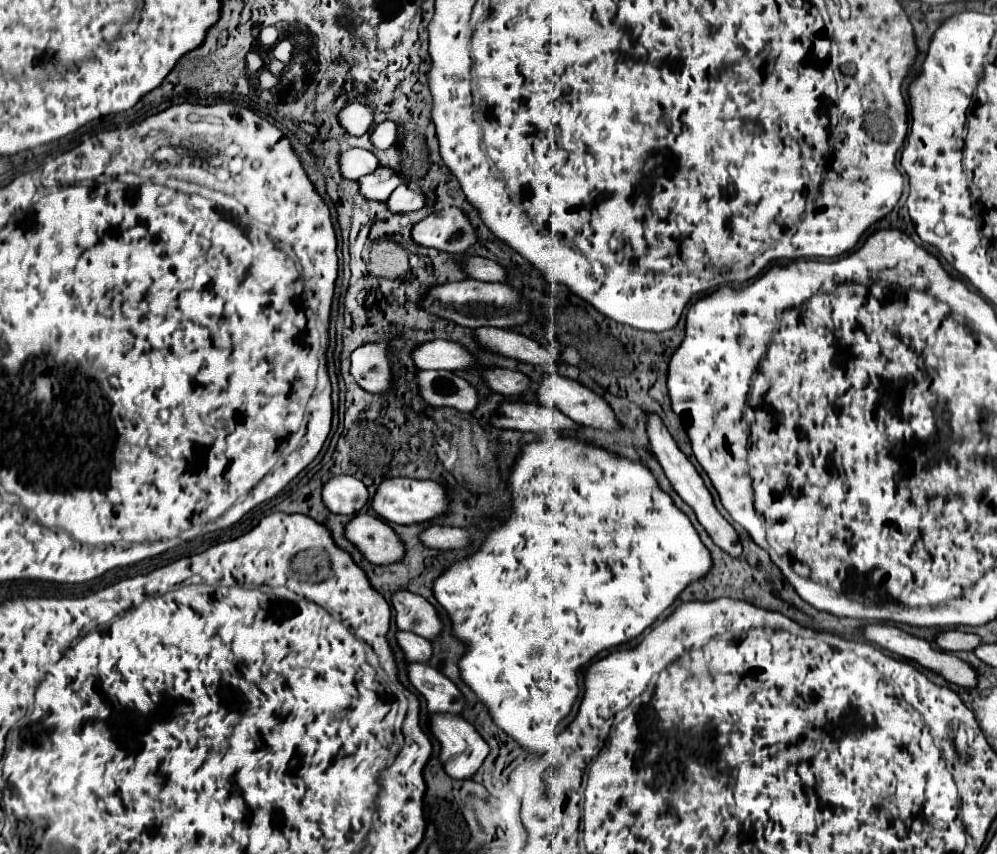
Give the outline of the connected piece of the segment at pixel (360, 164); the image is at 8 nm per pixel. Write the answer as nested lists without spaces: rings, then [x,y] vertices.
[[[346,149],[340,157],[340,171],[346,179],[360,179],[364,173],[372,173],[372,169],[378,169],[380,161],[372,151],[366,149]]]

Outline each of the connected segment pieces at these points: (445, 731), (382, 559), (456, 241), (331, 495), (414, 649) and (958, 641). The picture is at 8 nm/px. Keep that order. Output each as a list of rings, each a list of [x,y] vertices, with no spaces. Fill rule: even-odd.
[[[432,715],[432,733],[440,741],[440,761],[454,779],[472,779],[490,753],[474,725],[454,715]]]
[[[354,515],[352,521],[346,525],[346,537],[364,553],[364,557],[370,563],[388,565],[392,561],[404,561],[404,549],[406,549],[404,541],[400,541],[400,537],[396,537],[396,533],[392,533],[392,527],[378,517]]]
[[[448,205],[414,225],[412,239],[446,253],[466,253],[478,241],[478,231],[462,207]]]
[[[338,475],[324,485],[322,499],[332,513],[352,517],[370,501],[370,493],[362,481],[350,475]]]
[[[398,631],[396,639],[408,661],[428,663],[432,659],[432,643],[428,639],[422,639],[422,637],[418,637],[414,633],[406,633],[406,631]]]
[[[938,631],[934,635],[934,643],[942,651],[972,651],[976,645],[980,645],[980,637],[972,633],[962,633],[962,631]]]

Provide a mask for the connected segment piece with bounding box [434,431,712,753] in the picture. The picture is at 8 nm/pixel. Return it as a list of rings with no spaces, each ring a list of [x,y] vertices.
[[[546,431],[540,441],[524,445],[522,455],[516,461],[516,467],[512,471],[510,487],[514,491],[514,497],[512,497],[514,511],[512,511],[510,519],[502,527],[494,529],[476,553],[472,553],[464,561],[454,563],[446,573],[440,575],[434,581],[434,595],[436,595],[438,603],[448,611],[454,633],[468,645],[466,657],[462,657],[458,663],[462,679],[480,697],[480,701],[490,709],[494,723],[502,731],[506,731],[510,737],[514,737],[528,751],[544,753],[550,749],[550,739],[556,735],[556,727],[558,727],[560,719],[564,719],[570,713],[572,691],[576,697],[580,693],[580,687],[578,687],[580,667],[590,663],[598,653],[618,647],[618,645],[628,643],[634,637],[638,637],[646,627],[650,627],[674,603],[674,599],[680,595],[680,591],[686,585],[704,577],[710,571],[712,559],[710,559],[710,551],[702,545],[696,529],[692,527],[690,519],[682,511],[678,511],[678,507],[658,487],[654,475],[644,465],[632,463],[624,457],[606,453],[602,449],[590,447],[582,441],[560,437],[556,431]]]

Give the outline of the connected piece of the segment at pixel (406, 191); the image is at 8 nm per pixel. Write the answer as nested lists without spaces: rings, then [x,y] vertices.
[[[404,181],[386,203],[388,203],[390,211],[394,211],[394,213],[408,213],[408,211],[422,209],[426,205],[426,201],[428,201],[428,197],[424,195],[424,191],[418,185]]]

